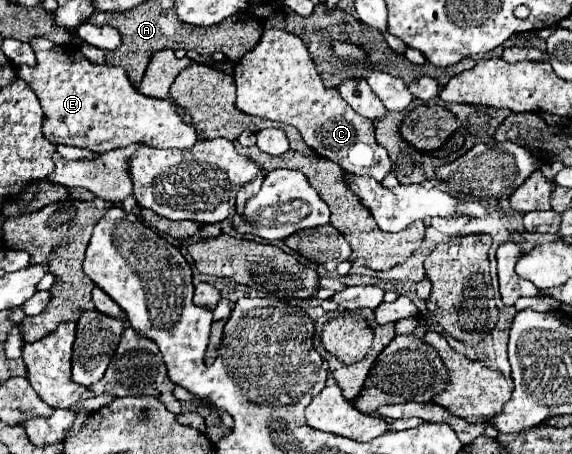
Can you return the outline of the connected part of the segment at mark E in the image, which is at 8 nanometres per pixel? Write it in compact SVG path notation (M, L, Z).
M33 37L29 45L35 51L35 65L17 65L17 77L27 81L33 93L37 95L41 107L43 107L43 135L53 145L71 145L71 147L85 147L95 153L105 153L111 149L127 147L133 143L143 143L157 149L191 149L197 141L195 129L191 125L185 125L181 117L175 113L175 105L169 99L153 99L141 95L127 79L125 69L121 67L109 67L109 65L95 65L89 59L85 59L77 45L57 45L49 39Z

